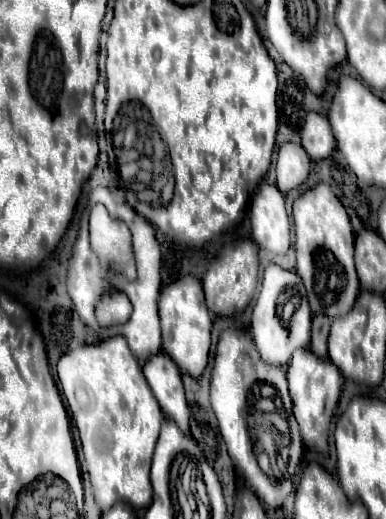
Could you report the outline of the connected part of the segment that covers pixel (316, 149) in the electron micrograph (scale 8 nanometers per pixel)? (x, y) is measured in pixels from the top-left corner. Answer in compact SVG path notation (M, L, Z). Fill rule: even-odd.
M309 112L301 132L301 144L311 160L327 158L335 148L335 138L329 120L319 112Z

